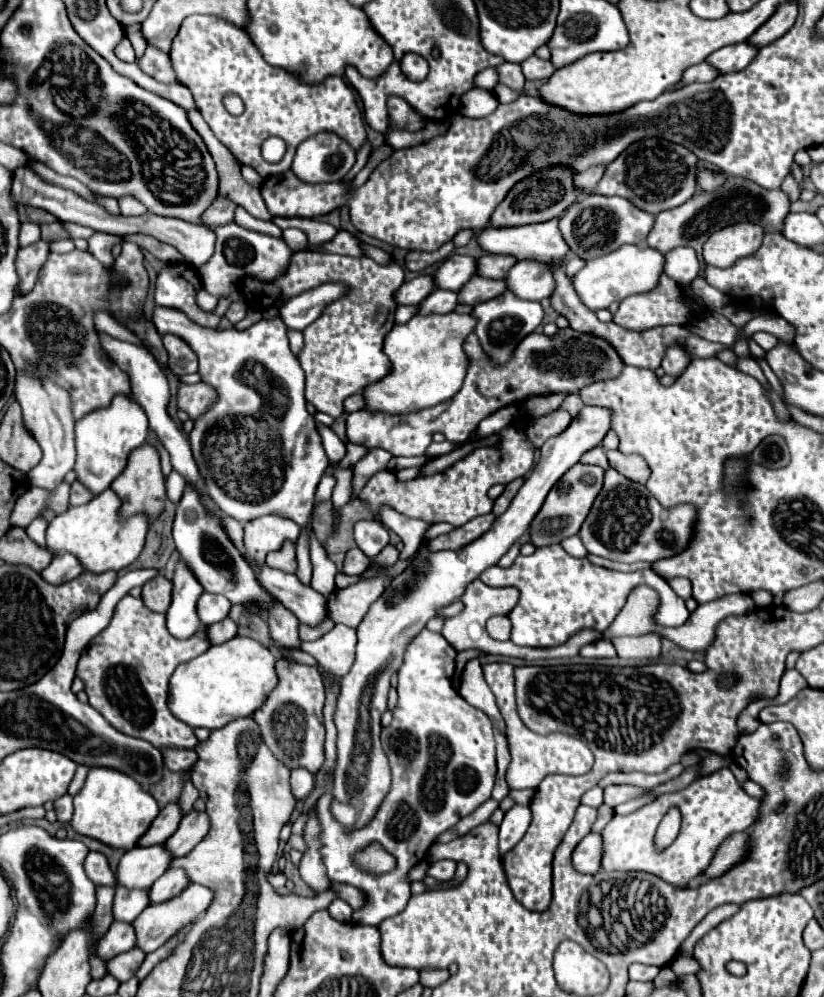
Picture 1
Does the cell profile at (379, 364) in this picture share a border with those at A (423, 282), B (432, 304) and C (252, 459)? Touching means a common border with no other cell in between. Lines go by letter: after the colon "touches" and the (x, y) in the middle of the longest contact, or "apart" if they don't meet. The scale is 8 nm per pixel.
A: touches (395, 292)
B: apart
C: touches (304, 379)

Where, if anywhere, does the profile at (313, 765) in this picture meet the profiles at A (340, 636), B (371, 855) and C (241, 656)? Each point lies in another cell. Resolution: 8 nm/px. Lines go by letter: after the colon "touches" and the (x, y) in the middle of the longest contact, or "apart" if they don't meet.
A: touches (320, 668)
B: apart
C: touches (272, 688)

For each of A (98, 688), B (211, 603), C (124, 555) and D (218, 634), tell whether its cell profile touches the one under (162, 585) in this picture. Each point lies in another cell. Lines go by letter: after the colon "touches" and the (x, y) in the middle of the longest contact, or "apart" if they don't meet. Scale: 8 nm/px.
A: touches (148, 607)
B: apart
C: apart
D: apart

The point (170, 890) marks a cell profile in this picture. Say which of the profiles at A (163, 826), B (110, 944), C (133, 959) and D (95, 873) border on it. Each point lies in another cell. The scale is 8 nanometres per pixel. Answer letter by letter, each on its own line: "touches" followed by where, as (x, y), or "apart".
A: apart
B: apart
C: apart
D: apart

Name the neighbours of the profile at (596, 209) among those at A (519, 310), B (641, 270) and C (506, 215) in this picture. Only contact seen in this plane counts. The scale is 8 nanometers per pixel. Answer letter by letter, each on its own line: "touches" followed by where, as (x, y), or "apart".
A: apart
B: touches (615, 249)
C: touches (569, 205)

